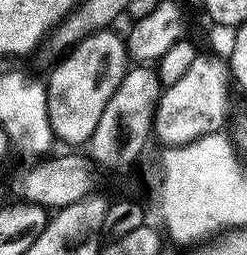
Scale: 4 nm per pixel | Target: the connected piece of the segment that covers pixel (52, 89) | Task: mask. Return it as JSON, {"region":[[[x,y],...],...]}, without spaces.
{"region":[[[100,30],[83,37],[45,80],[47,109],[52,133],[67,144],[86,145],[101,114],[121,86],[129,69],[127,41],[115,30]]]}

